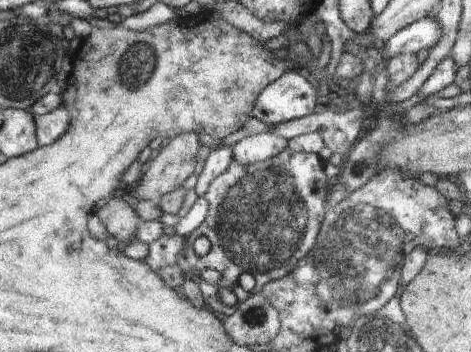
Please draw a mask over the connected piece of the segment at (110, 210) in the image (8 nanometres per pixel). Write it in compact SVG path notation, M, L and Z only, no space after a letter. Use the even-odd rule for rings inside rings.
M120 195L104 201L95 214L109 234L119 240L121 246L136 239L136 231L143 222L126 199Z

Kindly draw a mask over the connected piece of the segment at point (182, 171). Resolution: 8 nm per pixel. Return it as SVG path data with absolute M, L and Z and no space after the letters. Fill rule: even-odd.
M195 132L182 133L171 138L166 146L162 146L159 154L145 165L141 180L132 188L134 197L138 200L158 202L161 196L182 187L196 166L196 152L201 146L198 136Z

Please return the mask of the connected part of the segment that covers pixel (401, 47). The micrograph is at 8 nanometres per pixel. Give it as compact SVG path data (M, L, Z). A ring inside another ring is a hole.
M424 17L396 32L385 45L384 56L389 59L398 54L416 55L420 50L429 50L440 40L441 34L440 25Z

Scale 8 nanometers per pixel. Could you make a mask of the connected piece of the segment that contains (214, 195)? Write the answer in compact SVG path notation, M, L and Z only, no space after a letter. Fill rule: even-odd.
M287 146L280 154L256 164L242 166L232 162L226 168L226 172L222 172L210 183L204 196L209 205L206 220L190 236L190 238L196 236L208 238L211 243L210 250L200 257L194 252L192 245L185 244L178 255L180 268L185 272L186 278L197 282L207 308L220 317L230 316L235 310L220 302L218 298L220 288L228 287L235 292L239 305L253 291L260 293L264 284L284 278L295 269L297 262L310 252L316 244L322 220L329 207L327 202L332 185L329 184L324 169L324 161L319 155L296 152ZM206 269L217 270L222 274L222 278L214 284L208 284L199 276L199 272Z

